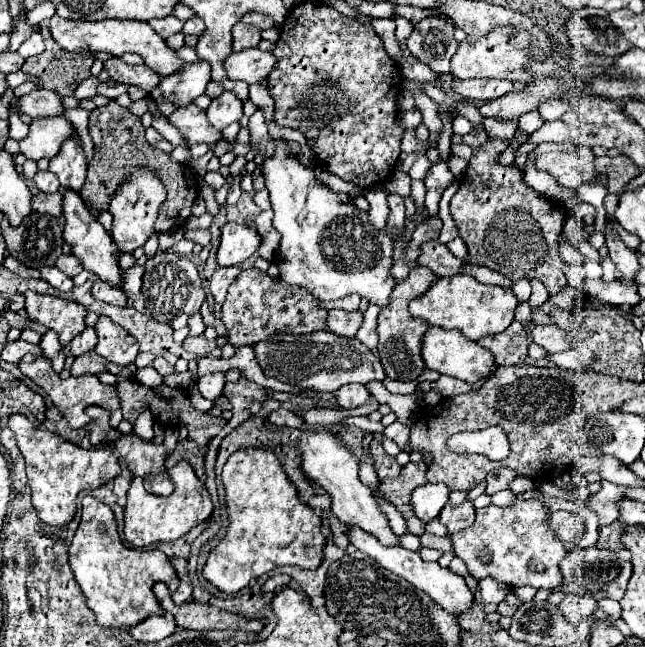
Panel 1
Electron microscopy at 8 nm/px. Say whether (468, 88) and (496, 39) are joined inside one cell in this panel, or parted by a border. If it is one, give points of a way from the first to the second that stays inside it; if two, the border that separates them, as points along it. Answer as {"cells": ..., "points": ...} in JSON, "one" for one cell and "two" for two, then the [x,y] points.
{"cells":"two","points":[[454,79],[466,80],[473,78],[496,78],[505,79],[514,83]]}

